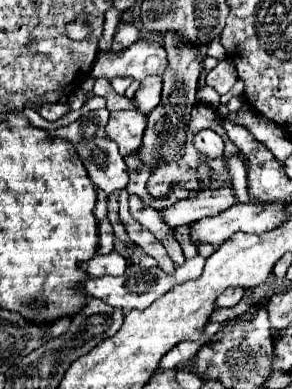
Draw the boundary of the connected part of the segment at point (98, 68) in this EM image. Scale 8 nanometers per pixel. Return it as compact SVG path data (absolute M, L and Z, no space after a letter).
M140 39L118 53L100 53L92 67L92 77L132 77L146 79L150 75L162 75L166 65L166 51L158 41Z

